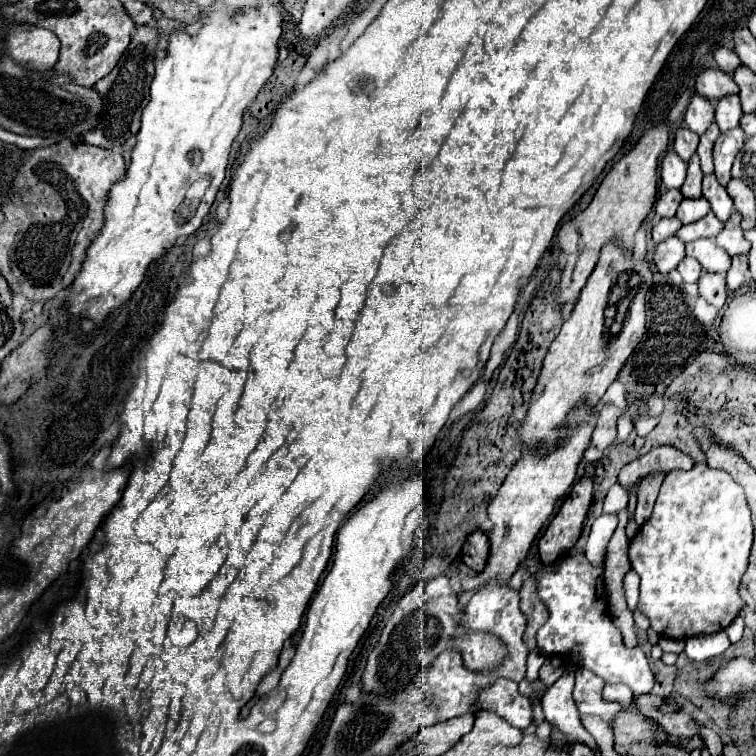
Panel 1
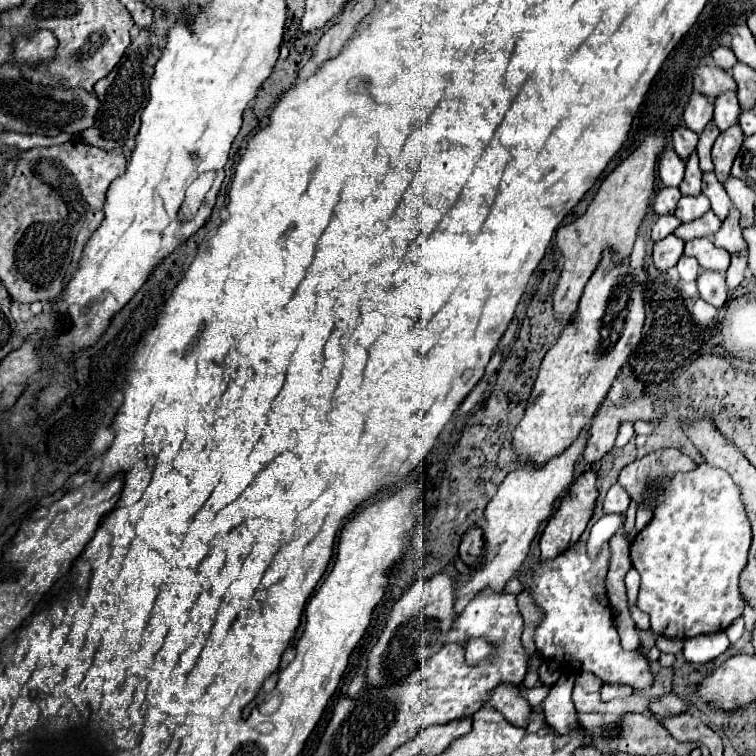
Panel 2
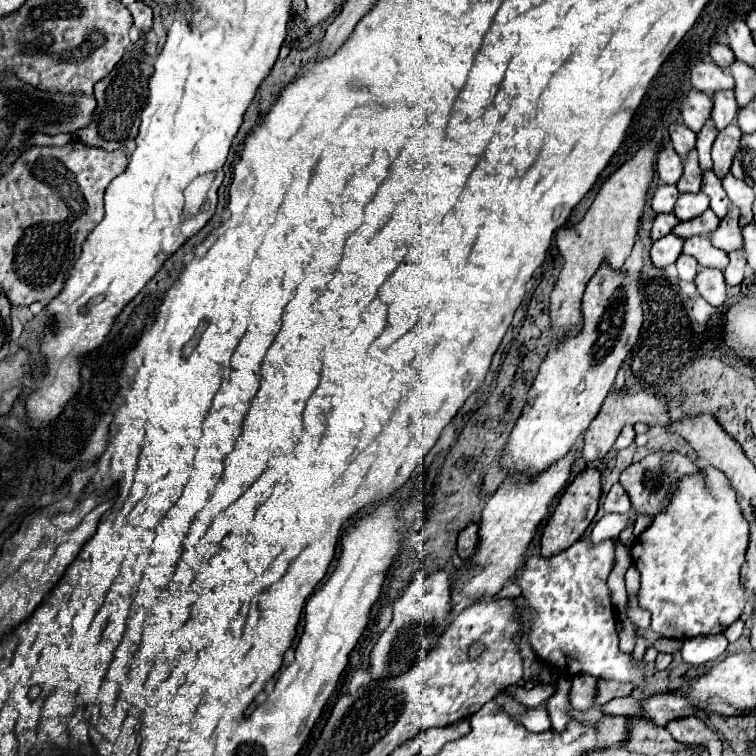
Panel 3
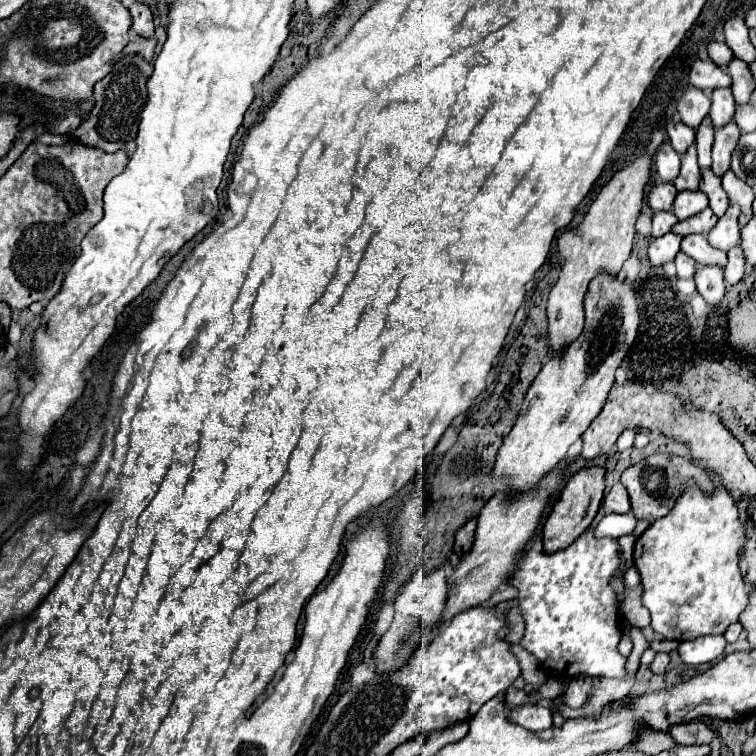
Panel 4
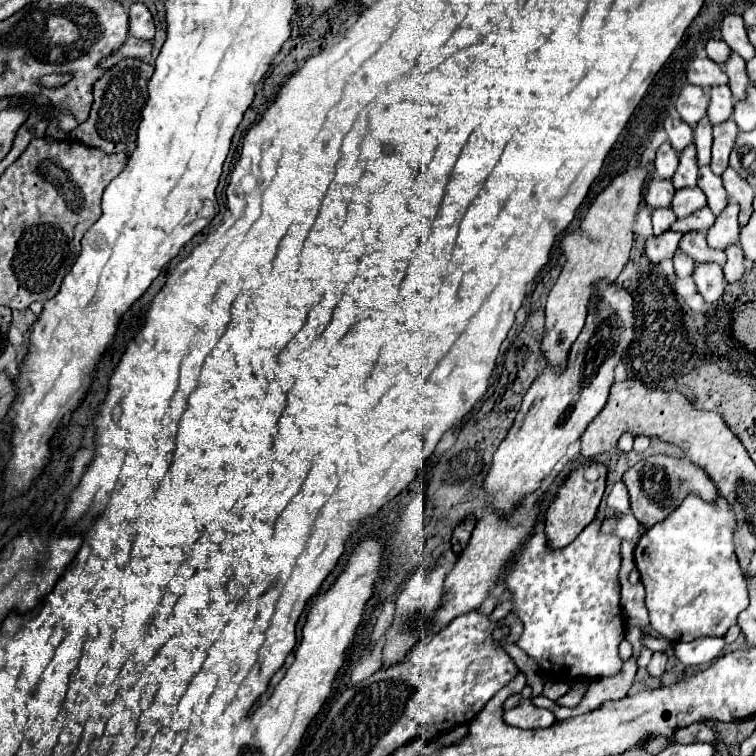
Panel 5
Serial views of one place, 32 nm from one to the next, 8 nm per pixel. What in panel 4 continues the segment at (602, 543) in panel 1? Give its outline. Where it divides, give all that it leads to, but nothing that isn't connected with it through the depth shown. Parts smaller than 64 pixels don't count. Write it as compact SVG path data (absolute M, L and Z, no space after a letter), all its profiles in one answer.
M628 512L628 514L606 514L594 528L594 536L596 538L620 538L624 532L632 534L636 526L636 518Z

